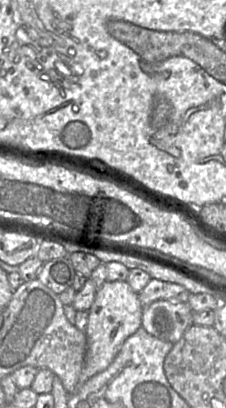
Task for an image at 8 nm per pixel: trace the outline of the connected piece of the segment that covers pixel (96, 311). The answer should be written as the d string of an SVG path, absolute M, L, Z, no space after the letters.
M106 281L97 290L88 310L87 348L75 392L94 375L104 371L114 360L124 341L142 326L143 307L138 294L127 281Z

